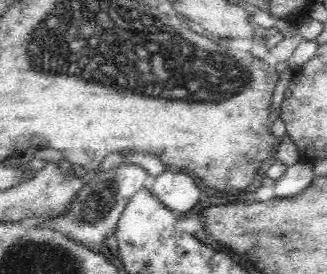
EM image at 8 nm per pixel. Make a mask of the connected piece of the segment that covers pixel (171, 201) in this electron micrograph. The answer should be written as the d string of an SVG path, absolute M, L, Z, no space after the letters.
M166 169L150 180L150 190L163 206L175 215L183 216L194 210L200 202L201 189L187 171L172 172Z

